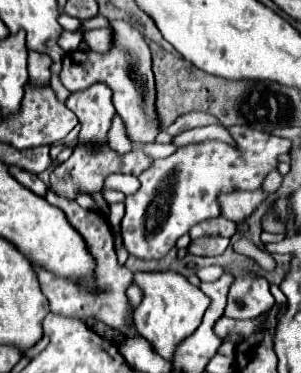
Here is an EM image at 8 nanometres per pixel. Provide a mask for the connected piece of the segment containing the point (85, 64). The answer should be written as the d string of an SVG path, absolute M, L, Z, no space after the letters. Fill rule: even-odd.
M111 21L113 29L113 47L109 53L93 53L93 51L73 51L63 57L63 69L59 73L61 83L69 91L81 91L89 85L103 81L113 91L113 105L121 119L125 121L127 135L135 145L155 141L159 133L157 119L155 119L155 81L151 71L151 53L143 39L143 35L133 29L125 21Z

